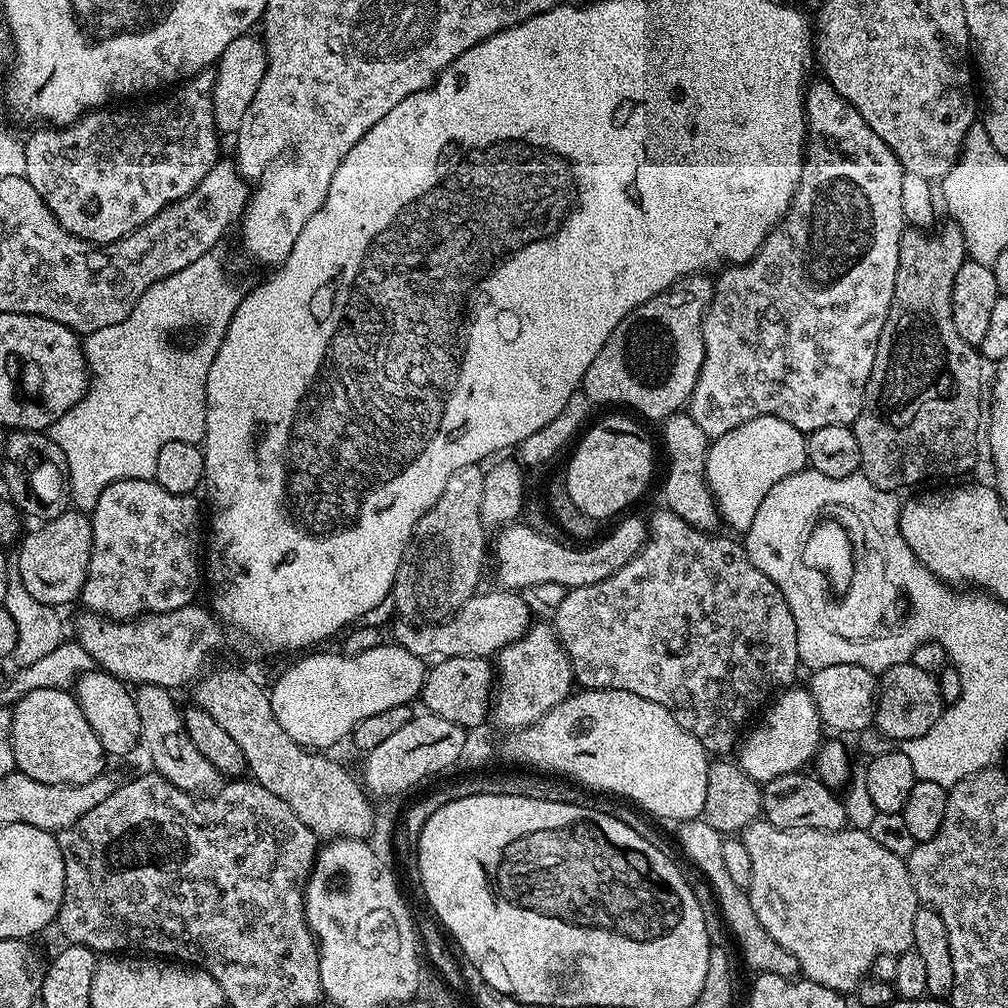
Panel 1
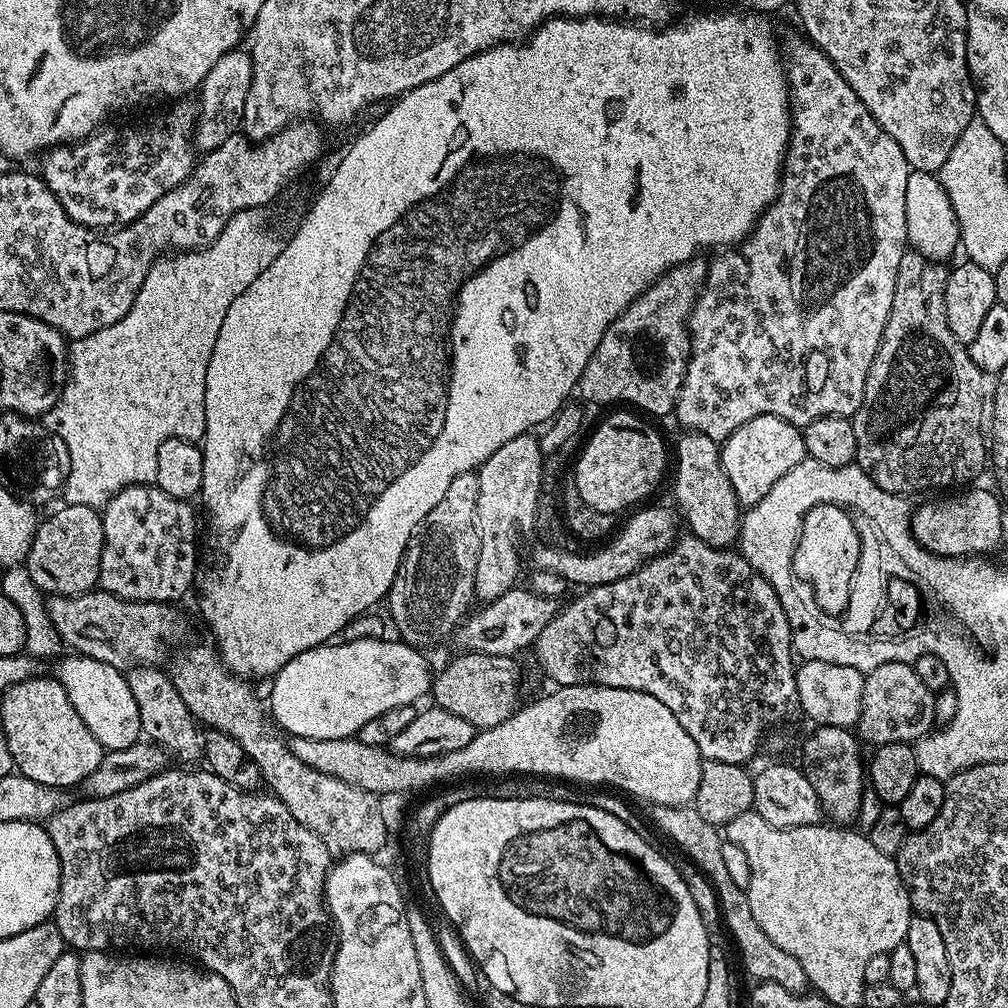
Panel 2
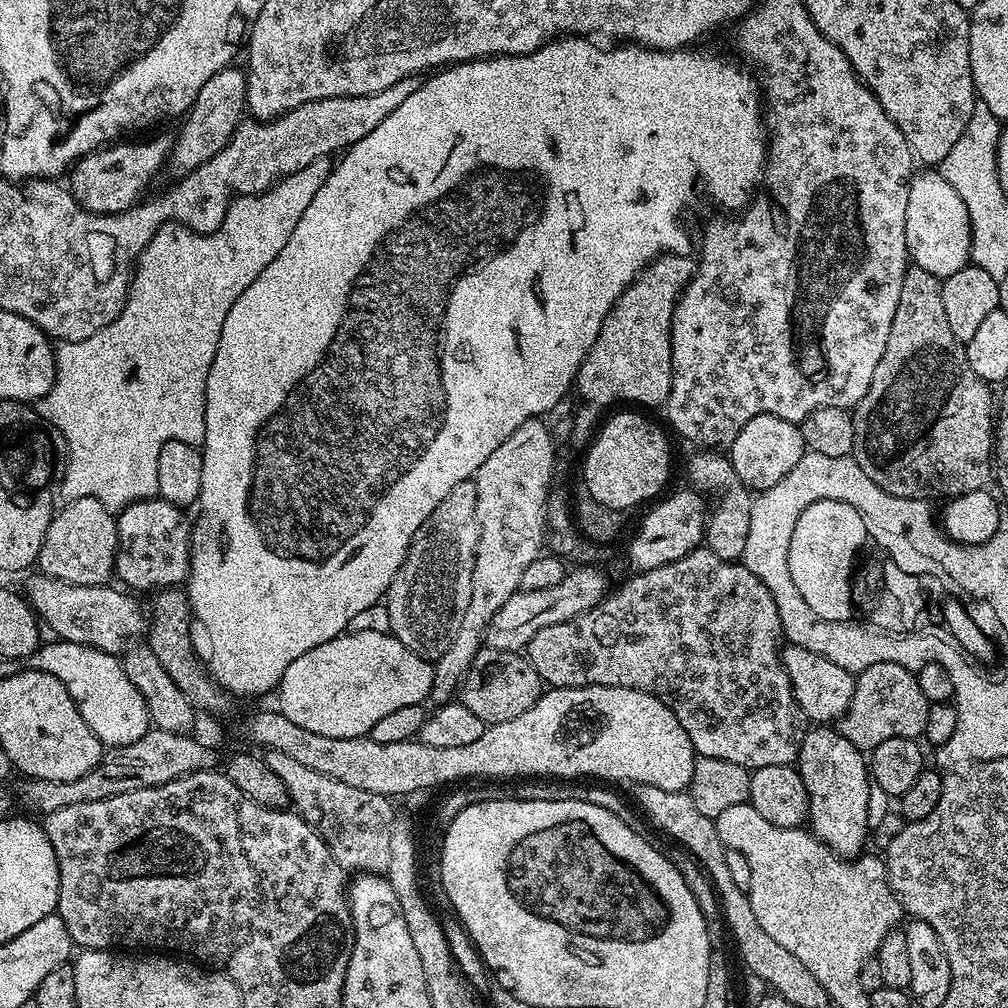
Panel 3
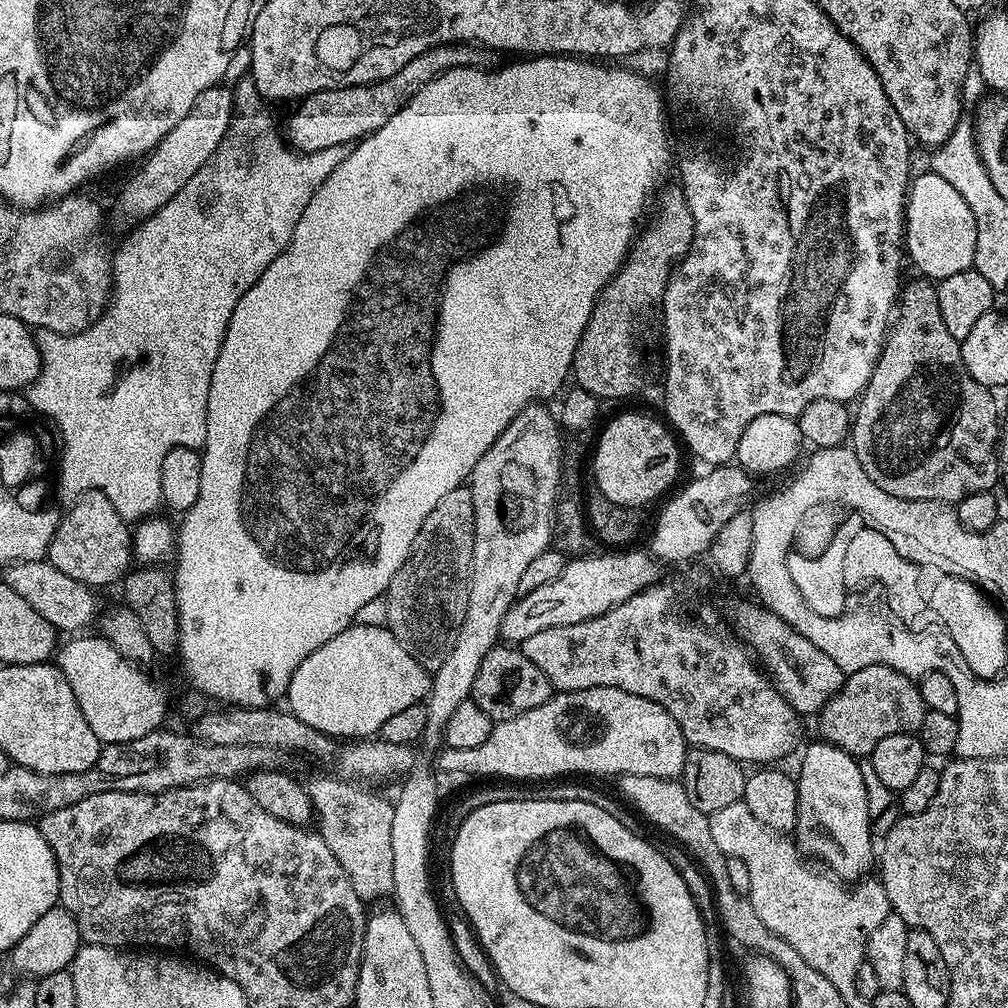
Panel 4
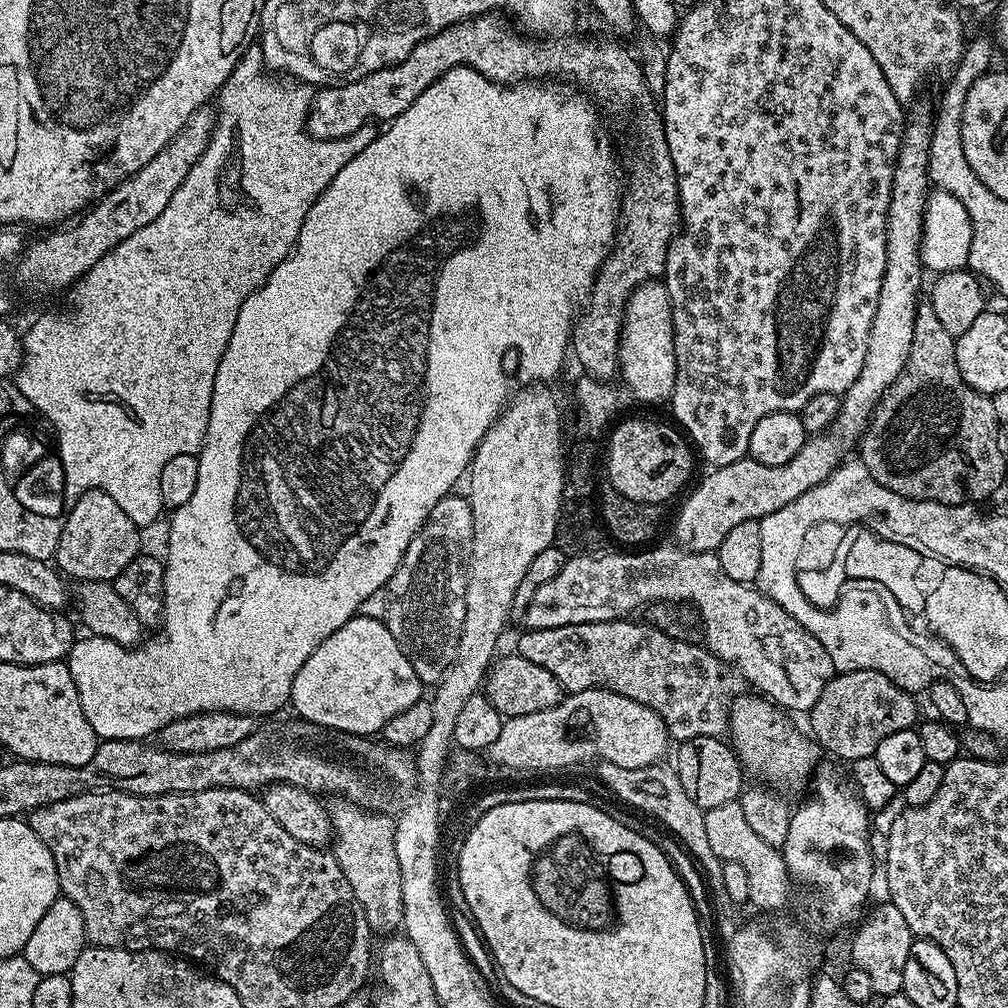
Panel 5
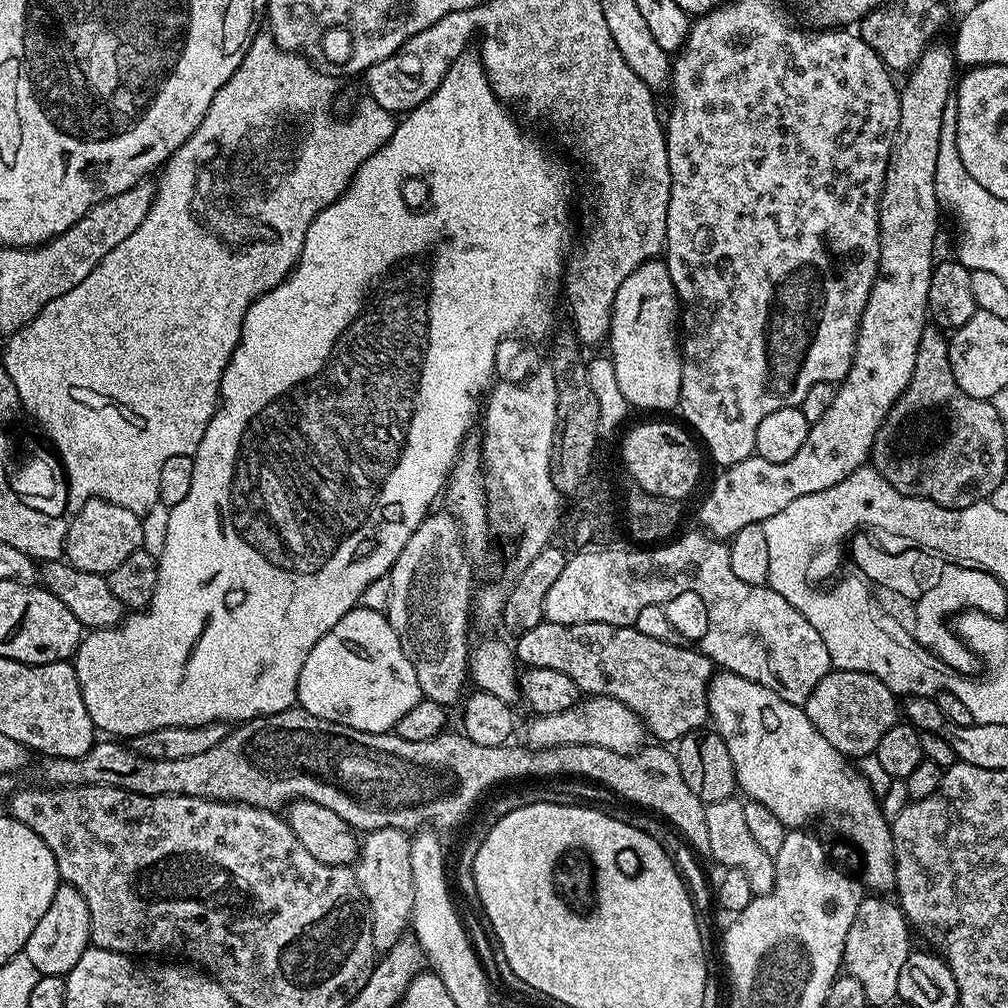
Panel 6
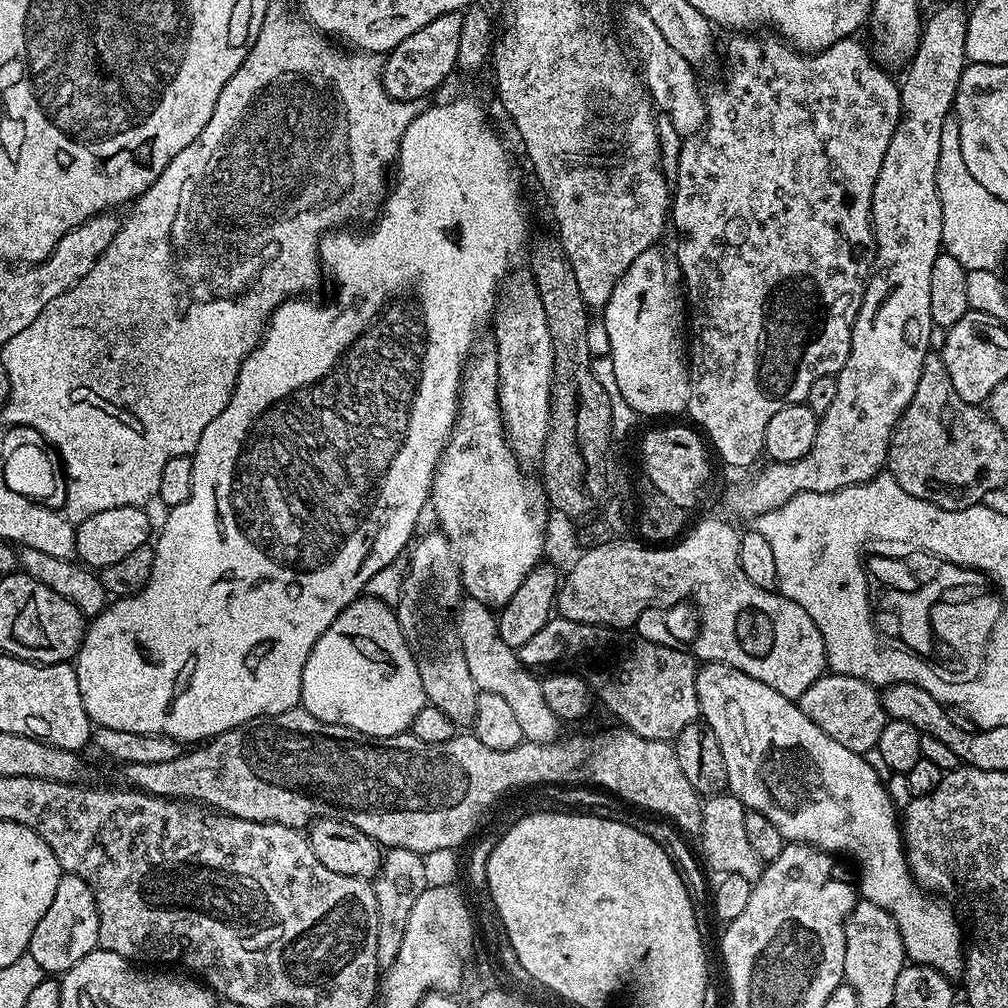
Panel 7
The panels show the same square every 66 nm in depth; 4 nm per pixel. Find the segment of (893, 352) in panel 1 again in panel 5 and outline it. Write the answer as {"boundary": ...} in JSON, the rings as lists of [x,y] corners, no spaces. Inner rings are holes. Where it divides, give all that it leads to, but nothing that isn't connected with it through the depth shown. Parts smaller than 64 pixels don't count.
{"boundary":[[[920,302],[916,305],[916,317],[914,318],[914,336],[910,342],[910,352],[906,358],[904,369],[892,385],[884,392],[884,397],[876,404],[872,411],[872,417],[868,419],[868,425],[864,427],[864,434],[860,437],[858,445],[858,459],[870,470],[870,474],[886,490],[894,490],[894,494],[902,494],[911,500],[929,500],[939,504],[972,504],[992,496],[1000,488],[1004,480],[1004,452],[1000,449],[1000,416],[996,413],[997,401],[993,397],[974,390],[962,378],[958,370],[958,358],[956,357],[956,341],[952,335],[943,328],[942,321],[934,315],[931,303]]]}

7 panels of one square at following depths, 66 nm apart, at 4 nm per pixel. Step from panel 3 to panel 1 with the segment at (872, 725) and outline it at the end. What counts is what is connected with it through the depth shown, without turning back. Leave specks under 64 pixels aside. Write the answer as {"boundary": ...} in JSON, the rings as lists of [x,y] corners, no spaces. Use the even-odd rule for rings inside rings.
{"boundary":[[[911,662],[895,664],[893,668],[887,668],[879,677],[874,727],[892,742],[918,738],[938,722],[945,707],[940,693],[940,681],[933,673],[922,670]]]}

